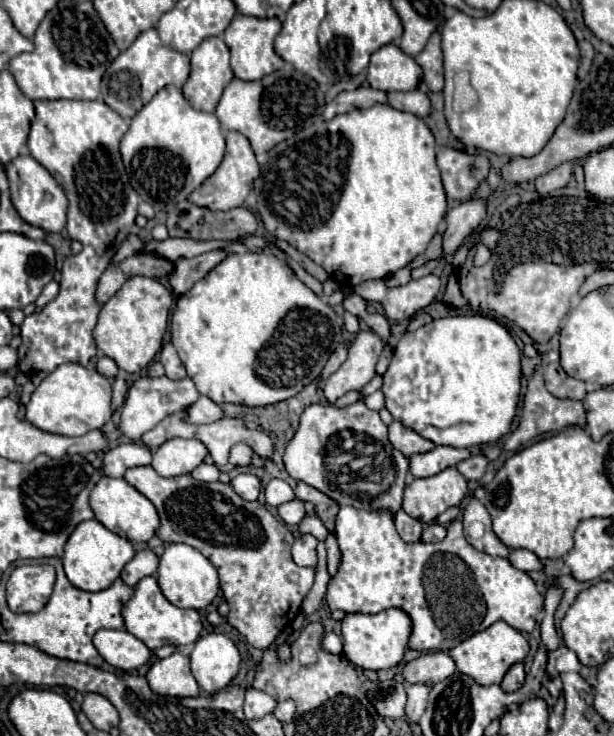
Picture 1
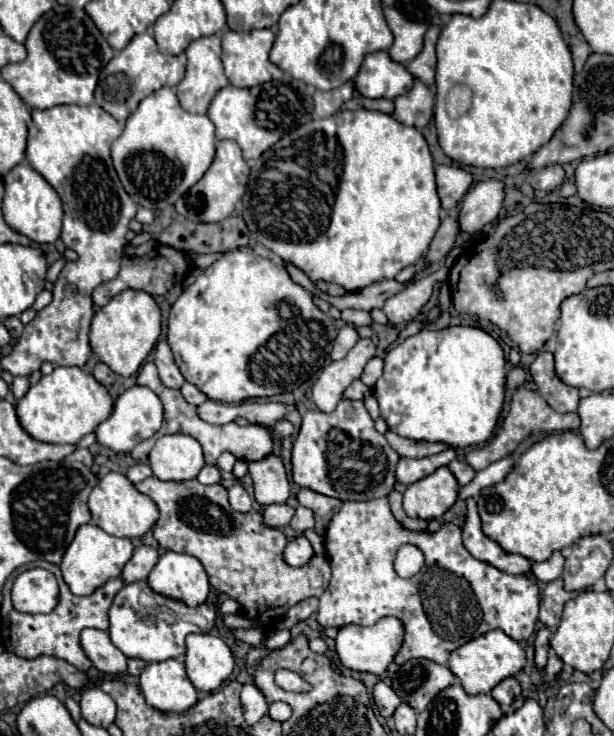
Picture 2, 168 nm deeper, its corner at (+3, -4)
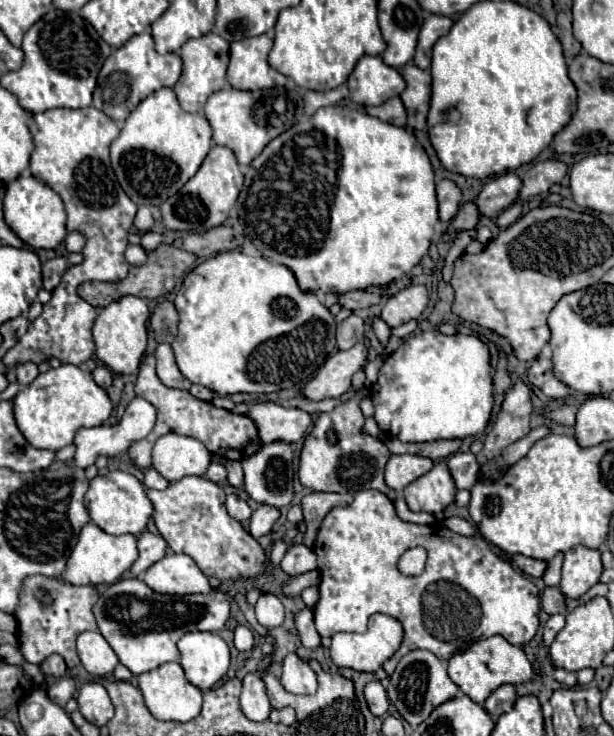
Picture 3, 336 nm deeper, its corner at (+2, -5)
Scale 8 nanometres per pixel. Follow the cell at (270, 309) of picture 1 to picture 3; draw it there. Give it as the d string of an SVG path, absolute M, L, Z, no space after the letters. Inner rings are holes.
M247 239L241 247L199 263L175 295L179 311L179 333L173 341L177 367L197 385L219 395L233 393L273 393L303 383L315 375L335 349L335 317L313 293L303 293L291 269L271 263Z

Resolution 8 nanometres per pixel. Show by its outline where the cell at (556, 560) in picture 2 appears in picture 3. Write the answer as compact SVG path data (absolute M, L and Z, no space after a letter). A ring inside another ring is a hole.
M557 553L551 561L549 561L549 567L543 575L543 581L547 587L557 587L559 585L559 579L561 579L561 565L563 565L563 553Z

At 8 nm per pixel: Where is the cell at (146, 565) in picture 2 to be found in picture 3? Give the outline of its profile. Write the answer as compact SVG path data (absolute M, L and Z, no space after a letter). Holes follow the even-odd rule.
M143 531L139 535L137 547L139 547L139 557L131 567L131 573L135 577L145 573L153 563L157 563L167 553L167 541L161 535L155 535L149 531Z

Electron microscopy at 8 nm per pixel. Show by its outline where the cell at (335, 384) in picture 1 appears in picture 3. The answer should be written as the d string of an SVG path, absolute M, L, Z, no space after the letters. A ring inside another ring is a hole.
M363 343L353 345L347 351L331 355L319 373L303 387L303 395L311 401L327 397L341 397L351 387L351 377L367 363L367 347Z

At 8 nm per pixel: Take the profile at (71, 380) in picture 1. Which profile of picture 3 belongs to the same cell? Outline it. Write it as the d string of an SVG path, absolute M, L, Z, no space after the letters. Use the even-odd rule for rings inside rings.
M61 365L39 373L33 383L23 387L13 399L13 411L19 431L37 449L57 451L71 445L81 427L103 425L113 411L107 393L93 381L91 373L81 371L77 365Z

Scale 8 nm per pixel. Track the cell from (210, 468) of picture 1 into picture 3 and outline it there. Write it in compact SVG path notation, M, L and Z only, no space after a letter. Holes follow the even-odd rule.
M211 463L207 473L205 473L205 477L209 481L213 481L213 483L221 483L221 481L227 479L227 471L225 471L225 467L221 463Z

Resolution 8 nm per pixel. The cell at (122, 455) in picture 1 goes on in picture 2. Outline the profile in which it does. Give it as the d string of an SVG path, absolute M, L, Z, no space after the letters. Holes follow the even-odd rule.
M134 464L134 466L130 466L128 468L128 472L126 472L126 478L130 480L130 482L142 482L144 478L148 478L148 476L152 476L152 470L150 470L150 466L148 464Z

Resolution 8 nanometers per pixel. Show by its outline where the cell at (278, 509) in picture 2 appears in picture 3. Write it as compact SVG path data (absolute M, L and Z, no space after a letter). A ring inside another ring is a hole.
M259 505L259 509L255 509L249 519L249 533L255 539L263 537L273 529L277 519L279 519L279 509L275 509L271 505Z

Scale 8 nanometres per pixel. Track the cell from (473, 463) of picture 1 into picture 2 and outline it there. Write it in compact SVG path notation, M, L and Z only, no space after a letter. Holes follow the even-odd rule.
M452 460L452 462L448 464L448 468L452 470L452 474L456 476L456 480L458 480L460 486L466 486L466 484L476 476L476 472L474 472L466 462L460 462L460 460Z

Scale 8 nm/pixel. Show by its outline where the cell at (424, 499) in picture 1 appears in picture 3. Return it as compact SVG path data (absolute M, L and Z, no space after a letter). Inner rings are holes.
M437 461L431 471L423 477L417 477L407 489L403 489L403 497L411 511L427 511L441 513L455 499L455 483L447 469L445 461Z

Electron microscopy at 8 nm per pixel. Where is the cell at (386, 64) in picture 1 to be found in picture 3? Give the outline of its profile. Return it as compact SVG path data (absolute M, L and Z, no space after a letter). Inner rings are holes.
M365 55L357 61L347 81L349 99L355 105L381 105L391 97L401 95L405 81L397 69L383 63L381 57Z

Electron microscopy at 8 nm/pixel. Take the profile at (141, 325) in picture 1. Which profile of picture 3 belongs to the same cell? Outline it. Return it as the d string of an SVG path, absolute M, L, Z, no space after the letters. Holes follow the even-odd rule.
M125 295L107 307L103 307L93 325L93 339L95 339L95 355L101 359L111 371L119 375L131 375L139 369L141 357L147 347L147 321L149 321L149 307L143 299Z

